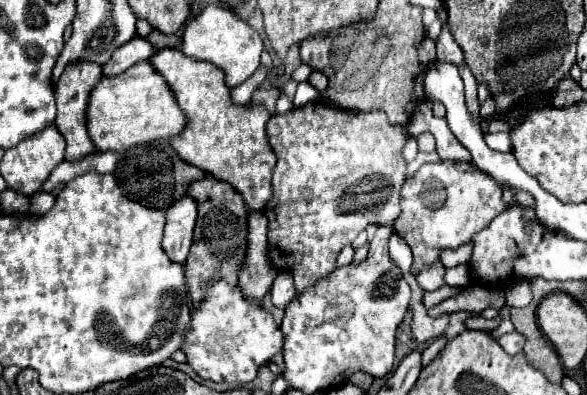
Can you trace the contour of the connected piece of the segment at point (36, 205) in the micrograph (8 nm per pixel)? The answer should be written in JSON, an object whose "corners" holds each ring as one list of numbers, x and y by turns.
{"corners":[[37,192,33,196,29,196,29,214,43,214,51,208,51,204,55,202,55,196,49,192]]}

